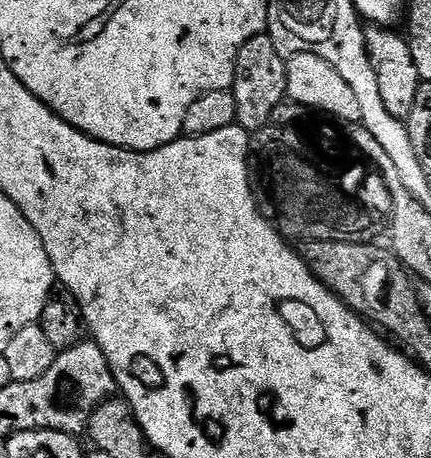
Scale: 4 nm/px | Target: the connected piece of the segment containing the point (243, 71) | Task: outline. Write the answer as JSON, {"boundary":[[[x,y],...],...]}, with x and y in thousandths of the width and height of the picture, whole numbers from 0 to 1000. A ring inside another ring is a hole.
{"boundary":[[[624,72],[596,74],[557,105],[548,131],[543,159],[543,216],[548,218],[550,273],[564,286],[587,288],[610,284],[629,273],[636,247],[652,223],[666,221],[664,194],[668,192],[668,157],[664,155],[666,129],[650,114],[640,114],[640,96],[631,96]]]}

